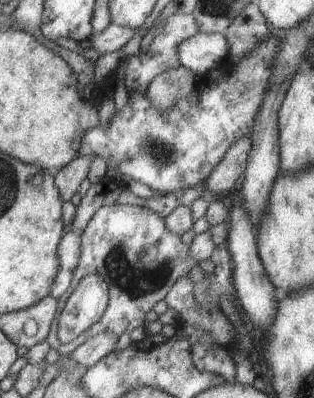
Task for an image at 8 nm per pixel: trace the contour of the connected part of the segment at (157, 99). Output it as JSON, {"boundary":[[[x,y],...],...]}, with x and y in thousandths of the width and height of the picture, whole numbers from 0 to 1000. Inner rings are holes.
{"boundary":[[[567,166],[494,193],[465,234],[503,274],[525,276],[548,269],[548,259],[608,236],[627,198],[624,183],[608,173]]]}

